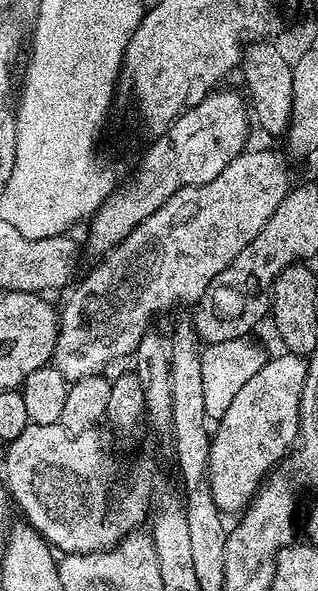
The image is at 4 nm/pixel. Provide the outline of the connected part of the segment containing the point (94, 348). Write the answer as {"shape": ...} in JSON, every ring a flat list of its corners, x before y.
{"shape":[[247,149,226,166,224,173,220,173,220,177,216,177,213,181,208,181,208,185,181,187,176,193,172,193,172,197,168,197,168,201,164,201,164,205,160,205,160,209,156,209,156,213,144,217,144,221,140,221,140,225,136,225,136,229,132,233,128,233,128,237,123,243,118,244,117,247,111,247,109,251,105,252,105,254,99,258,102,260,83,277,82,284,67,297,66,304,61,304,60,314,58,316,58,336,56,337,56,345,54,346,52,366,54,366,67,381,73,381,105,372,107,370,105,367,108,366,109,363,114,363,117,359,124,358,125,355,128,355,128,357,133,356,137,347,140,345,141,339,151,330,152,325,150,325,150,322,152,322,161,311,168,310,173,303,188,303,188,305,194,305,205,290,208,289,209,283,233,261,236,255,240,253,262,229,264,229,265,223,272,217,277,206,284,201,286,192,289,191,291,187,292,181,290,181,290,175,286,172,286,167,282,164,280,156,273,155,270,151,253,151,253,149]]}

